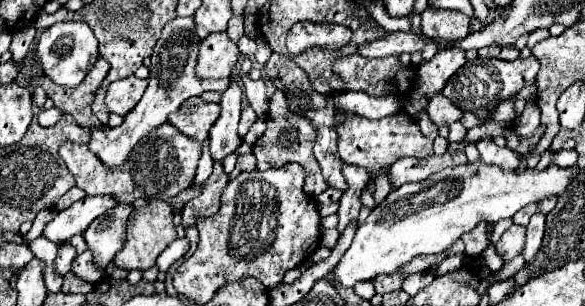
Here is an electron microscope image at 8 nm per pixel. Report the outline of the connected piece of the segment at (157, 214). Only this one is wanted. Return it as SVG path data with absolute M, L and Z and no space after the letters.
M152 200L148 202L144 208L138 208L130 214L130 220L128 220L128 226L126 226L126 244L124 248L116 254L114 258L114 264L118 268L124 268L124 270L148 270L156 264L156 258L160 252L164 252L174 240L176 240L176 230L174 230L174 224L172 224L172 208L168 202L164 200Z

